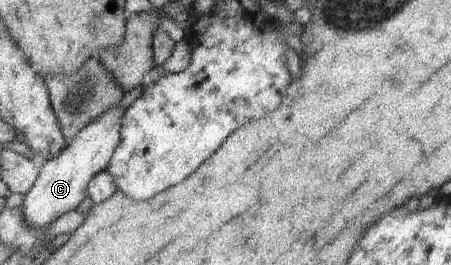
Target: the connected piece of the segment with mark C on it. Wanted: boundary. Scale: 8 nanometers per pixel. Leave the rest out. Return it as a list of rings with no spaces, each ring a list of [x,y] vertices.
[[[116,105],[108,109],[94,123],[80,131],[66,151],[62,151],[58,157],[50,158],[41,165],[39,179],[21,204],[24,219],[30,223],[30,227],[44,229],[60,216],[76,211],[78,205],[86,199],[92,179],[107,170],[114,151],[118,149],[118,143],[122,141],[122,117],[126,111],[124,105]]]

